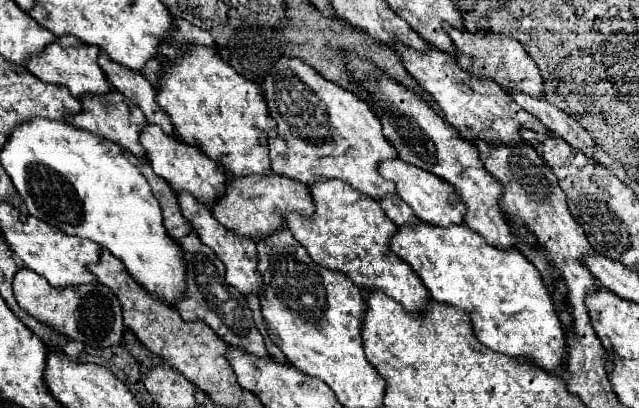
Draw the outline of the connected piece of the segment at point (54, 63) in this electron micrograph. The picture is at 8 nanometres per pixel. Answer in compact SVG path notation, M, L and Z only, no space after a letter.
M63 35L57 37L51 45L47 45L39 55L31 57L27 61L27 71L33 73L37 79L45 81L45 83L57 83L57 85L65 85L73 97L81 97L85 93L95 93L95 95L103 95L111 89L107 77L103 75L99 63L97 63L97 55L99 55L99 47L95 45L85 45L79 39L71 37L71 35Z

